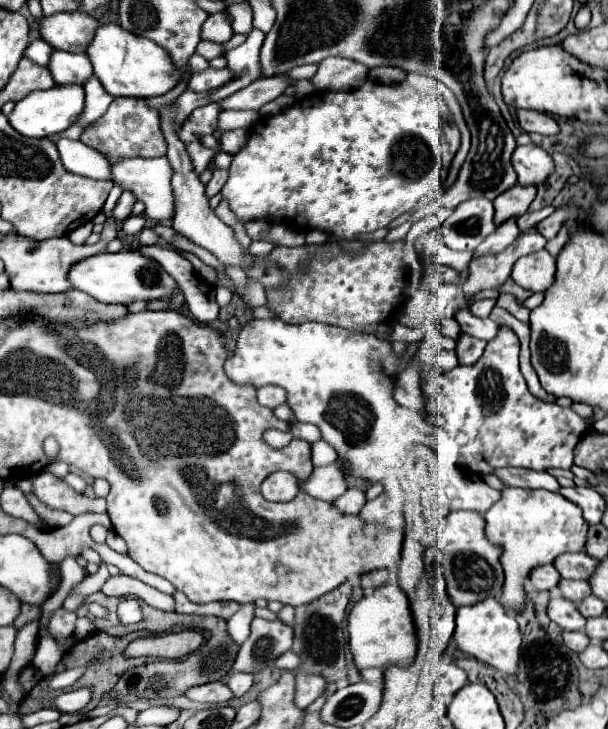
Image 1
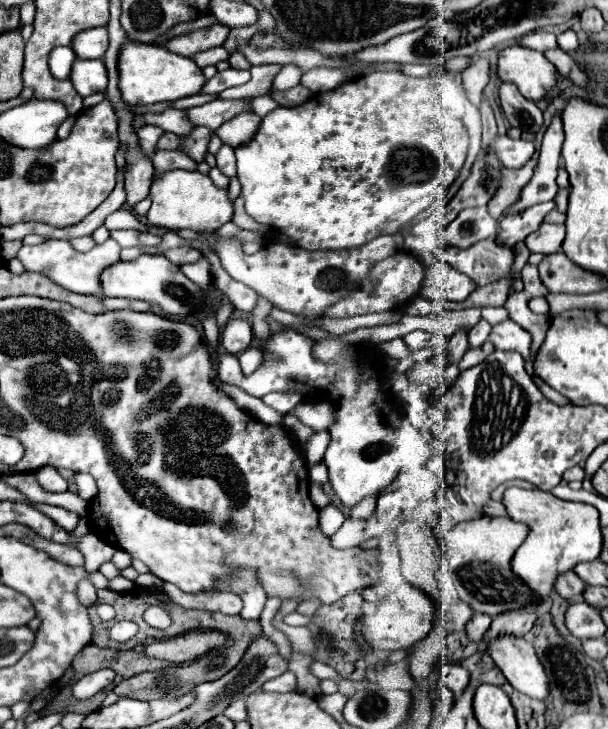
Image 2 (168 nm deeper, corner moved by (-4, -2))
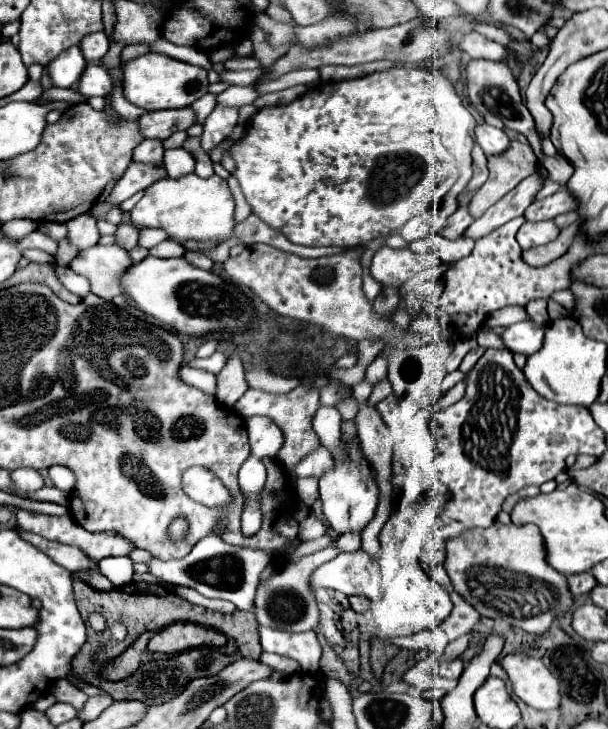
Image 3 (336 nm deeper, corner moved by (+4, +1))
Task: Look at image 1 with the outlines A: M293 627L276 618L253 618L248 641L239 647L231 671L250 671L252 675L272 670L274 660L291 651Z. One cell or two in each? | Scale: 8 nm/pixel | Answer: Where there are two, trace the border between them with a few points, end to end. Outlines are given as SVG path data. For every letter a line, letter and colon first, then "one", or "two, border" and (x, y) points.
A: one

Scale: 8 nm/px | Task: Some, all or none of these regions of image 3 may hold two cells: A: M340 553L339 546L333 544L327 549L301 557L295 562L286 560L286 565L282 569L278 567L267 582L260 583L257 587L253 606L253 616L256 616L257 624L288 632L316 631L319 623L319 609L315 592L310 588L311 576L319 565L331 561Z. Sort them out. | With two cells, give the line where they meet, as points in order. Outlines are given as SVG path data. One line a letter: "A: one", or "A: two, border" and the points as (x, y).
A: one

